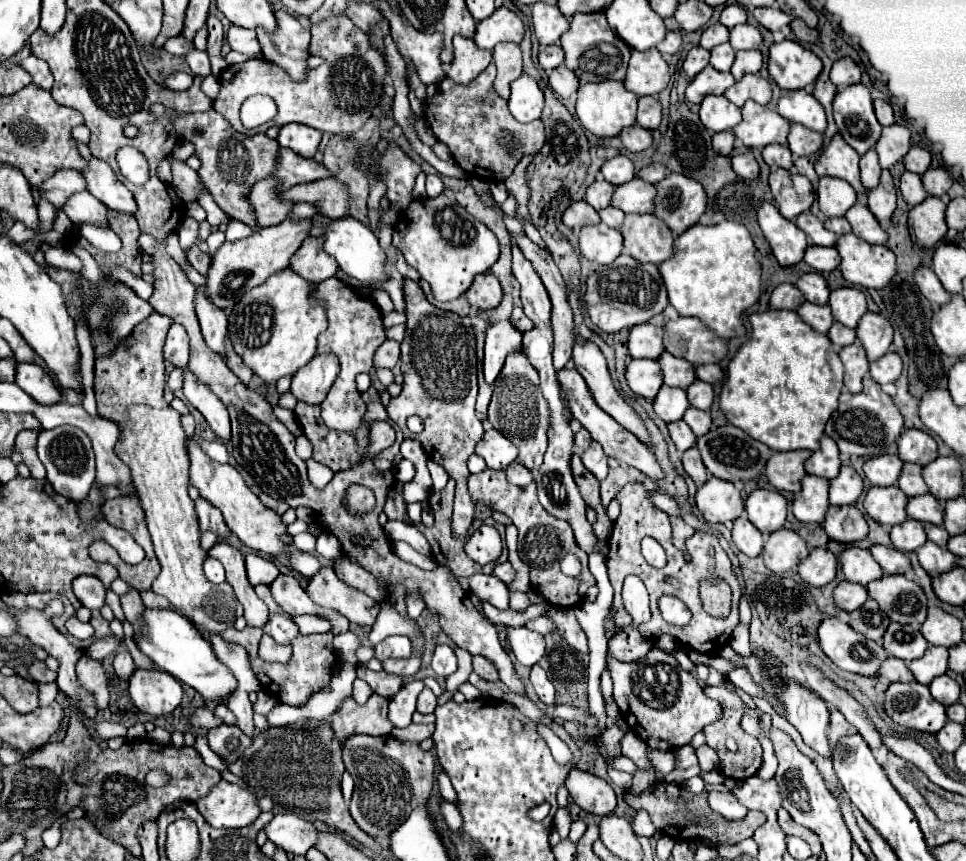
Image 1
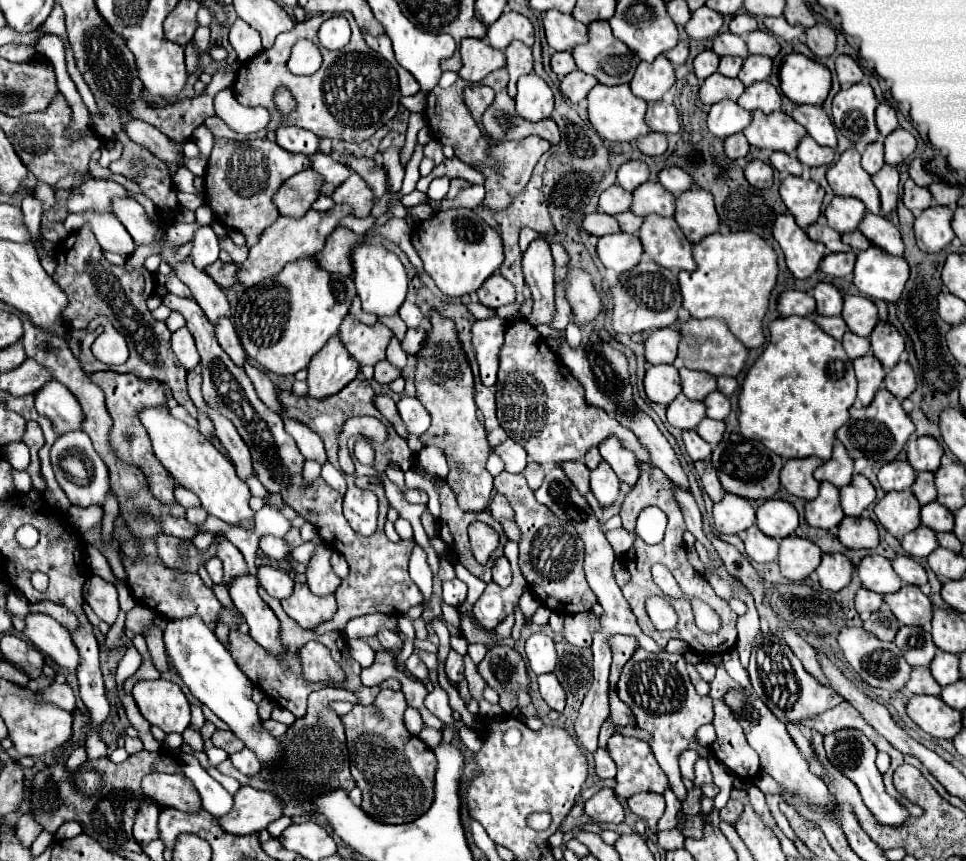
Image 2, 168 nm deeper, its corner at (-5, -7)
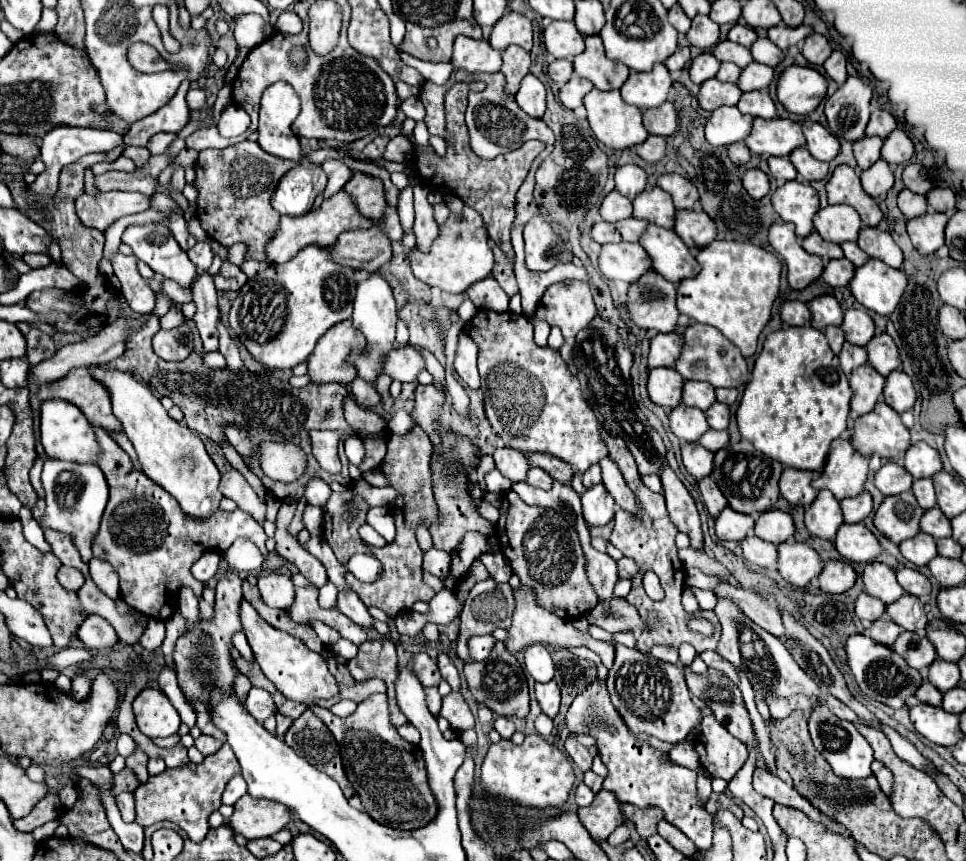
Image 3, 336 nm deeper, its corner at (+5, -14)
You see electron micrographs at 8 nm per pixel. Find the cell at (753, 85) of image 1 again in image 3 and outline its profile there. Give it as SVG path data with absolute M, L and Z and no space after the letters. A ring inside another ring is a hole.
M753 90L753 92L745 92L737 104L737 108L743 114L749 116L759 116L763 120L771 120L777 116L775 112L775 104L769 98L769 94L765 90Z

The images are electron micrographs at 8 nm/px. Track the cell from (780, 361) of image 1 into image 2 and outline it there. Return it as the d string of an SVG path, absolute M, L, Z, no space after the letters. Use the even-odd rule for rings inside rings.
M779 317L769 325L769 331L769 345L749 369L739 393L739 433L747 439L759 439L783 459L819 457L827 461L833 453L835 433L847 423L849 407L855 403L857 379L853 363L843 351L841 341L821 331L811 317Z

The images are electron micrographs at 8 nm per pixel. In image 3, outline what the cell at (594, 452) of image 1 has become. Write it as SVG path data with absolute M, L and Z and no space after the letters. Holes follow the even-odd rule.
M597 484L581 496L583 500L583 516L589 526L603 526L613 518L613 496L605 490L603 484Z

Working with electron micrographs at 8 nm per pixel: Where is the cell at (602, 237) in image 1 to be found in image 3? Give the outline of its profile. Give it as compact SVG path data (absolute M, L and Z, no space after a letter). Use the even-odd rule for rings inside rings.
M637 242L605 244L599 254L599 270L607 280L623 280L631 284L651 270L651 262Z

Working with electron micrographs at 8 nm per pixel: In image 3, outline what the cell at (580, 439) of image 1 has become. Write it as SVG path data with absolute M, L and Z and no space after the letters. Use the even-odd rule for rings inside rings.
M593 464L587 472L583 472L583 486L591 488L599 482L601 482L601 468L599 468L599 464Z

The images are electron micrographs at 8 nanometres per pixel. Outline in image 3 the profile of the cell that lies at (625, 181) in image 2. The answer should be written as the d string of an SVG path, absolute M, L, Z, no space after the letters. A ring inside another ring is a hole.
M635 164L619 166L615 172L615 190L627 198L635 198L637 192L643 192L647 184L647 174Z

